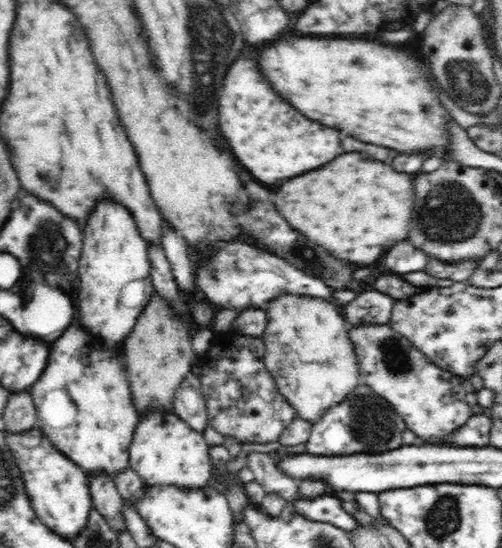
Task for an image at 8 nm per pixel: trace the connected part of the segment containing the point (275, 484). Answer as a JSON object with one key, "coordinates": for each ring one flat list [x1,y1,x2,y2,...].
{"coordinates":[[251,453,247,456,249,468,255,475,255,482,269,494,279,494,286,502,295,499,300,481,281,472,278,463,269,454]]}

